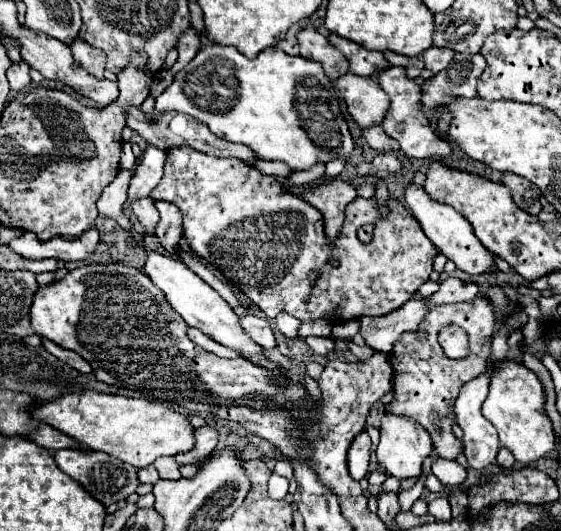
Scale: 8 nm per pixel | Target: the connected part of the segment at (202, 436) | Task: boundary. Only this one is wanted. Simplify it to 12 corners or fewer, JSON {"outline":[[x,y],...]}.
{"outline":[[211,426],[195,430],[195,448],[175,456],[179,466],[199,466],[215,450],[219,432]]}

